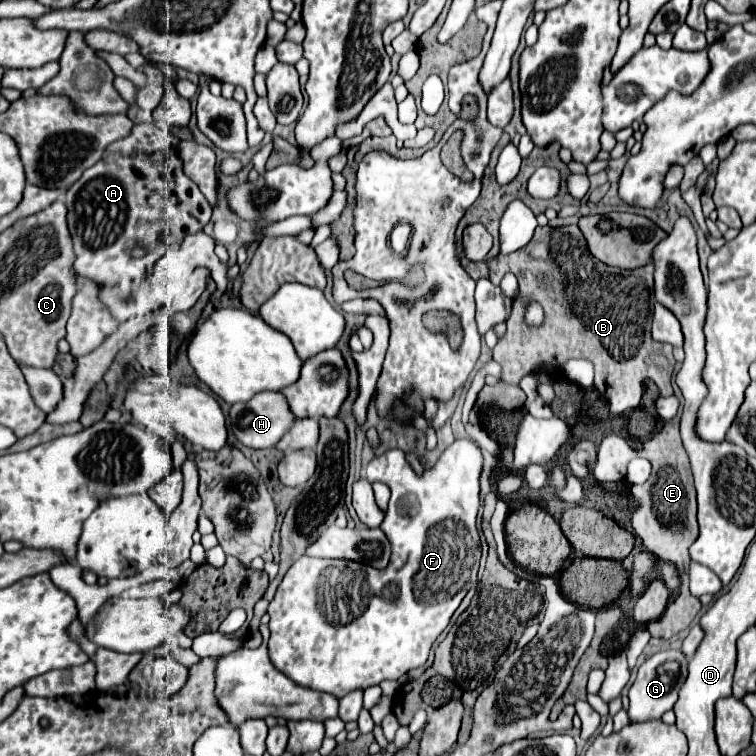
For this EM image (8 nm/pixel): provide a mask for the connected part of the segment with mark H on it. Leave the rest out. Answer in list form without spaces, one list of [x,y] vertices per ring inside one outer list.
[[[263,391],[251,397],[247,403],[235,403],[231,405],[227,417],[229,431],[251,449],[275,447],[275,441],[279,441],[279,437],[283,437],[283,433],[291,427],[291,421],[295,421],[295,415],[291,409],[287,409],[287,401],[279,391]]]

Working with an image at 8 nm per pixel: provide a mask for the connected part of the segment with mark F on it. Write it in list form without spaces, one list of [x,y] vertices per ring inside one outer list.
[[[457,439],[441,453],[437,463],[421,475],[413,471],[401,449],[389,449],[381,457],[371,459],[365,470],[369,483],[381,481],[391,489],[389,509],[381,523],[381,531],[391,543],[391,561],[385,569],[373,569],[347,559],[297,559],[269,603],[271,663],[297,685],[331,693],[337,699],[359,687],[399,679],[407,671],[425,665],[433,641],[449,625],[467,589],[477,585],[481,545],[475,521],[481,505],[481,465],[481,451],[469,439]]]

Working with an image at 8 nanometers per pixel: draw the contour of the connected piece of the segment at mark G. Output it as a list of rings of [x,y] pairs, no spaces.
[[[667,649],[667,651],[659,651],[655,655],[651,655],[639,667],[635,681],[629,687],[629,701],[631,701],[629,717],[631,717],[631,721],[661,719],[661,715],[675,705],[677,693],[687,677],[687,663],[689,663],[687,655],[683,655],[681,651],[675,651],[675,649]]]

